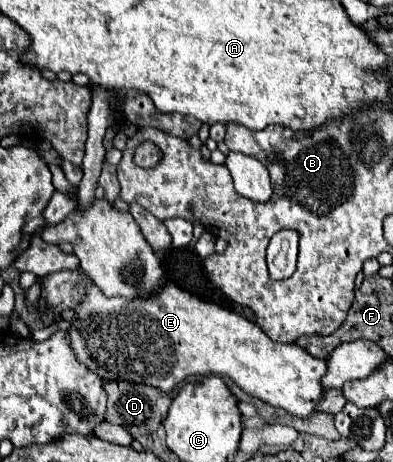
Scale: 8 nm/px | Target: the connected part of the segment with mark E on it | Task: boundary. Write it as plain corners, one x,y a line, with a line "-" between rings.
167,281
167,285
161,285
161,289
153,297
137,297
131,301
105,297
95,283
87,283
87,295
79,301
79,305
75,305
73,311
75,319
71,321
71,327
67,331
71,339
71,349
87,369
91,369
105,381
143,383
169,393
189,375
227,375
247,395
273,407
281,407
295,417
311,415
323,393
323,387
319,383
323,373
327,371
323,359
311,357
295,343
271,341
265,333
261,333
255,323
221,305
201,301
195,295
179,289
171,281

